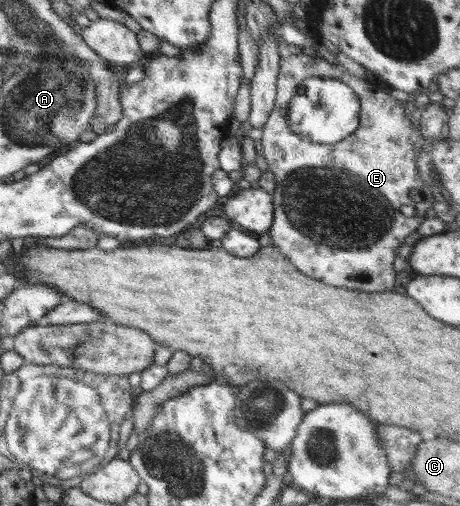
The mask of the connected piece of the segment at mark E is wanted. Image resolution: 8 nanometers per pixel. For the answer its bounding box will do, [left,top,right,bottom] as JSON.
[262,54,436,293]

